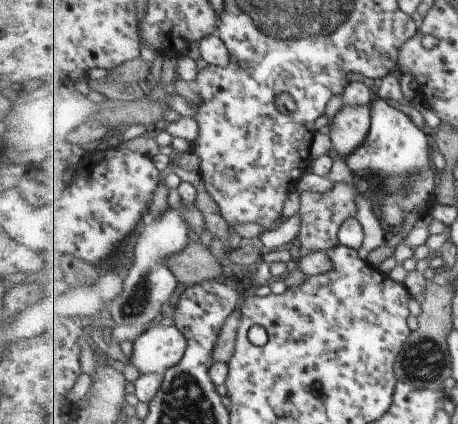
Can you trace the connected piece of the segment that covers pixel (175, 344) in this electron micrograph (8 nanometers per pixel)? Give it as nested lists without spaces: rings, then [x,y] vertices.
[[[154,324],[133,344],[129,363],[140,374],[165,375],[182,362],[188,348],[187,338],[175,325]]]

